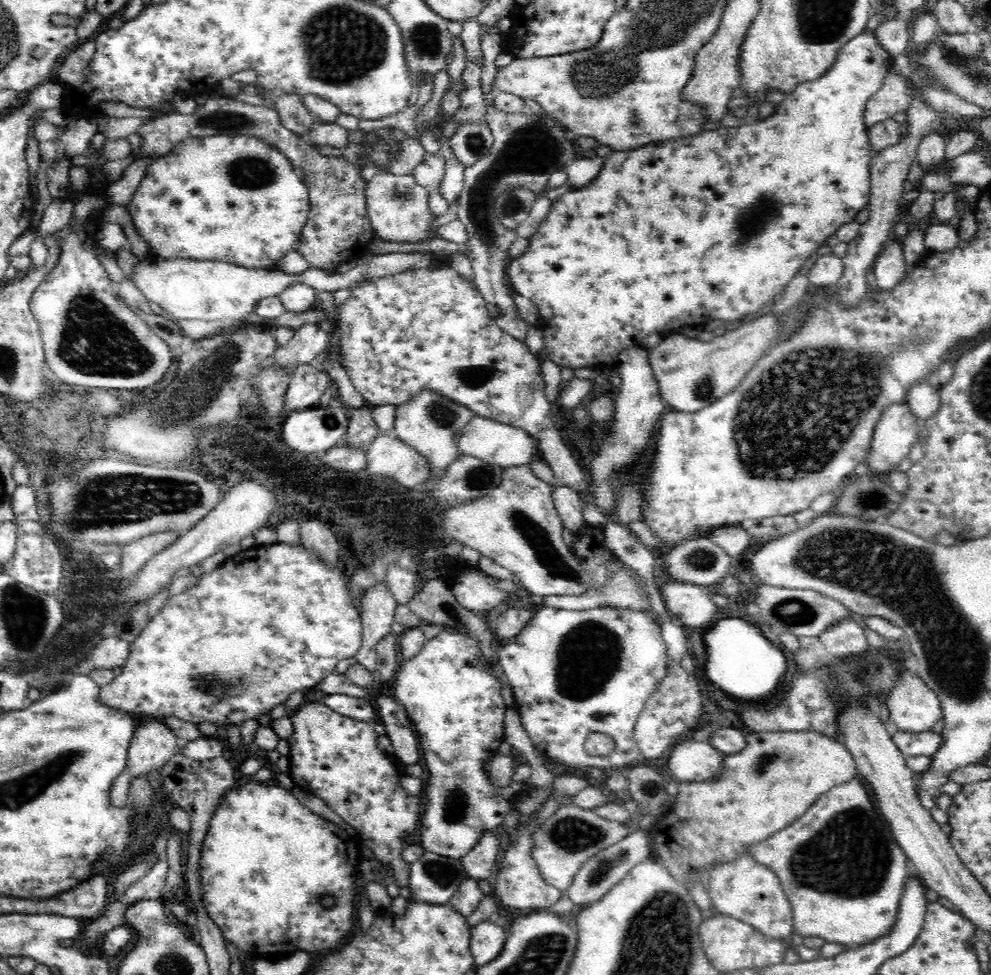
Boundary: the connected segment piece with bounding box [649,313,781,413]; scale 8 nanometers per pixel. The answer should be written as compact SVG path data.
M776 313L758 316L710 342L688 338L681 332L662 338L658 346L649 349L649 363L667 408L684 413L696 412L731 393L759 358L781 341L777 316Z

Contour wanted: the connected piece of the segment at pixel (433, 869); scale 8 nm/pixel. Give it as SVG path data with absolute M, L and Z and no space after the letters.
M422 852L416 862L410 863L409 890L410 898L434 905L444 905L456 894L463 880L468 878L460 858L454 860L433 852Z

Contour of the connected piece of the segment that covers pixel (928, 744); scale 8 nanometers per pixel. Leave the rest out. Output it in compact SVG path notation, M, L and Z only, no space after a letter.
M898 730L893 735L893 741L905 757L932 757L942 746L942 735L932 731L912 733Z

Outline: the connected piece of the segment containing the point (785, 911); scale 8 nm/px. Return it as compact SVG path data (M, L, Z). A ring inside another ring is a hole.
M750 853L714 867L710 871L708 894L714 912L746 922L768 938L784 940L795 934L791 905L780 879L772 869L757 863Z

